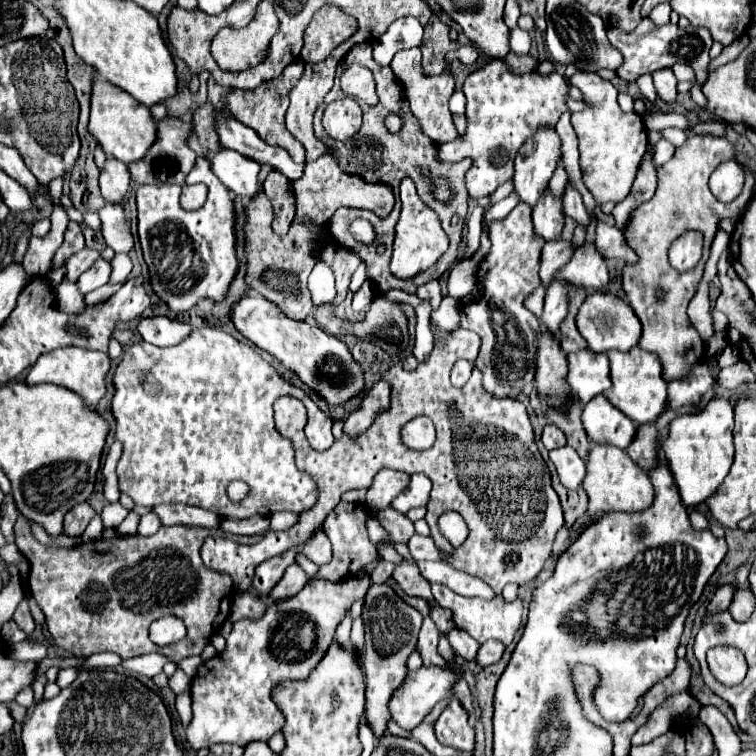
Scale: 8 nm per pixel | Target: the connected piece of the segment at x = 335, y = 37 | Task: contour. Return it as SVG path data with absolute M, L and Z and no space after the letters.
M323 5L305 29L305 45L299 57L305 63L323 61L341 41L351 37L357 23L339 7Z

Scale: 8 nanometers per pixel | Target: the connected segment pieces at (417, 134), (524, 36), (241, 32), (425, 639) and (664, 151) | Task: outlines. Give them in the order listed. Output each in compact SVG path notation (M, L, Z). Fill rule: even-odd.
M367 41L357 43L357 45L351 47L351 51L349 51L349 53L343 57L343 61L339 63L337 77L335 77L335 85L333 85L333 89L325 95L323 103L315 112L315 125L313 125L313 127L315 127L315 137L319 137L321 141L325 141L325 143L331 147L331 151L335 153L335 157L337 157L337 161L339 161L339 165L341 165L341 169L343 169L345 173L361 175L365 181L371 181L371 183L377 183L377 181L389 183L389 185L393 185L395 197L397 197L397 193L399 193L399 183L401 183L401 179L409 177L409 179L415 181L419 197L423 199L423 203L427 203L427 205L439 215L441 225L443 225L443 229L445 229L445 233L449 235L449 241L451 241L451 247L449 247L447 253L439 259L439 277L441 277L441 275L447 273L447 271L455 265L455 261L459 259L459 245L461 245L463 221L465 221L465 215L467 215L467 201L469 201L463 175L465 175L465 171L469 169L469 161L463 161L463 163L453 165L453 163L443 163L443 161L439 161L439 159L435 157L437 143L431 141L431 139L423 133L419 121L417 121L417 119L413 117L413 113L409 111L407 101L405 101L405 91L403 91L403 87L399 85L397 77L393 75L391 67L381 67L381 65L377 65L375 59L373 59L373 55L371 55L371 51L373 51L373 49L371 49L371 43L367 43ZM349 63L361 63L361 65L365 65L365 67L371 69L371 73L373 73L373 77L375 77L375 83L377 83L379 103L377 103L375 107L361 105L361 109L363 109L363 125L361 125L359 131L373 131L373 133L357 133L351 141L347 141L347 143L337 143L337 141L331 139L331 137L325 133L325 129L321 127L322 113L327 103L331 103L333 99L343 97L341 87L339 87L339 75L341 75L341 71L343 71ZM389 111L395 111L395 113L399 113L399 115L405 119L405 127L403 127L401 133L395 133L395 135L387 133L385 117L387 117ZM423 165L427 165L427 167L431 169L431 175L433 175L433 177L443 175L443 177L453 179L453 191L457 193L457 197L453 199L453 205L447 205L447 207L445 207L445 205L437 205L437 201L433 201L433 197L429 197L429 187L425 185L425 179L423 179L421 173L419 173L419 169L421 169ZM453 215L459 215L459 225L457 225L457 227L451 227L451 225L445 221L447 217L451 219Z
M519 27L513 29L513 51L515 53L529 53L529 45L531 45L529 33Z
M261 1L261 5L257 7L257 13L255 13L255 17L248 24L248 27L241 29L225 27L215 35L211 43L211 54L224 71L237 72L251 69L251 67L265 61L267 43L273 39L273 35L277 31L279 31L279 19L275 15L273 5L269 5L269 1Z
M425 617L423 619L423 627L421 627L421 633L419 633L419 651L423 655L423 661L425 665L439 665L439 667L447 667L447 661L439 655L437 651L437 645L439 645L439 637L441 637L441 631L437 629L437 625L433 623L431 617Z
M661 139L659 143L655 143L655 153L653 153L653 157L655 157L655 165L663 165L663 163L667 163L667 161L673 157L673 153L675 153L675 147L673 147L669 141Z

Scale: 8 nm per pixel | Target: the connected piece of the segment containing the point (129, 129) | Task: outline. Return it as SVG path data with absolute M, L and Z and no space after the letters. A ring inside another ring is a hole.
M95 81L91 93L91 119L89 119L89 133L99 141L105 153L115 155L123 163L141 161L149 147L157 139L157 123L151 117L151 111L145 109L141 103L133 101L129 93L117 89L115 85Z

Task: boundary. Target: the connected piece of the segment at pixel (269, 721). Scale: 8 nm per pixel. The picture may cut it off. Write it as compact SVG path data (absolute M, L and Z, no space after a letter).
M354 575L346 580L332 583L323 579L311 579L299 593L269 603L263 617L259 619L239 619L233 623L233 631L227 637L225 653L219 653L215 659L205 663L207 673L197 675L191 681L193 693L193 717L187 727L187 741L191 749L199 751L201 747L211 747L215 743L235 743L249 745L253 741L269 741L273 733L283 729L283 715L271 699L271 689L277 681L283 679L305 679L317 661L325 655L325 649L335 637L335 629L345 617L345 609L353 605L355 599L363 597L371 584L369 575Z

